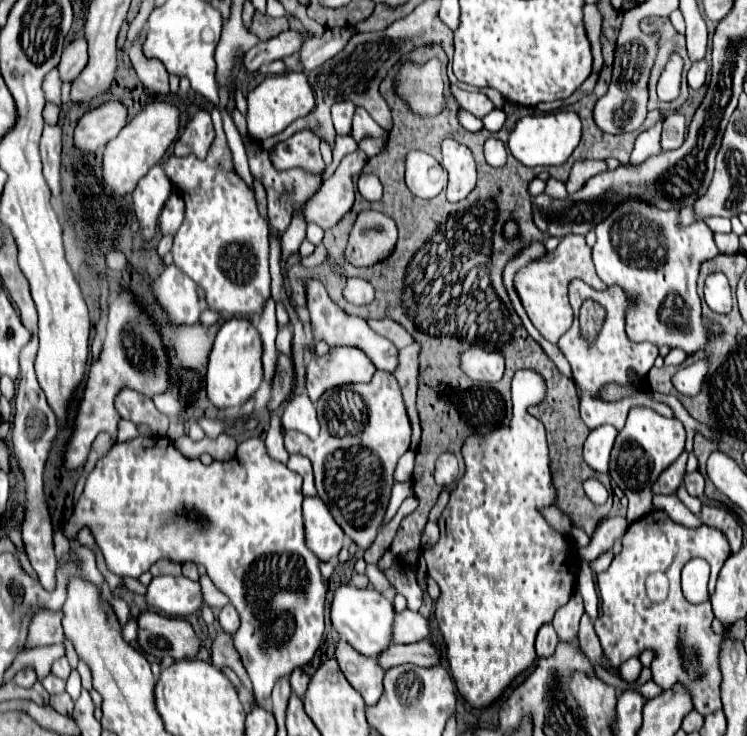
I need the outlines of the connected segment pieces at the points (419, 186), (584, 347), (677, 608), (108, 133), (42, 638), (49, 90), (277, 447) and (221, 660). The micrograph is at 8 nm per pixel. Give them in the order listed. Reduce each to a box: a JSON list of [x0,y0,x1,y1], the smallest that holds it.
[[404,150,448,199],[558,280,674,430],[594,510,730,716],[74,100,126,152],[22,608,64,650],[44,68,62,104],[266,414,290,462],[212,632,252,690]]

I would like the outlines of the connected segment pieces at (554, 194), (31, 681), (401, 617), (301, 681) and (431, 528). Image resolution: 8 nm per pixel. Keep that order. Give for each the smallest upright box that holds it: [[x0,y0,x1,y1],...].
[[548,178,568,200],[14,668,36,688],[396,610,430,644],[290,668,310,698],[421,521,440,548]]

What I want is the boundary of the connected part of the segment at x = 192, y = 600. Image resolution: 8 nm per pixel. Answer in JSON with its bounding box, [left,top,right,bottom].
[146,576,204,616]

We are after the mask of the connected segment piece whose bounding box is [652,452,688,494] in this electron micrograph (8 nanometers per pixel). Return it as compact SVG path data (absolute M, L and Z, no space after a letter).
M684 452L674 464L670 464L660 474L660 478L652 486L652 494L676 494L678 486L682 484L684 476L686 476L686 458L688 458L688 454Z

